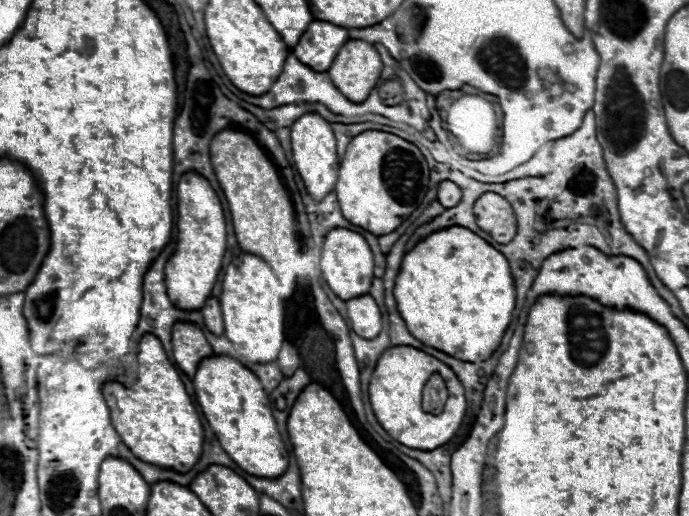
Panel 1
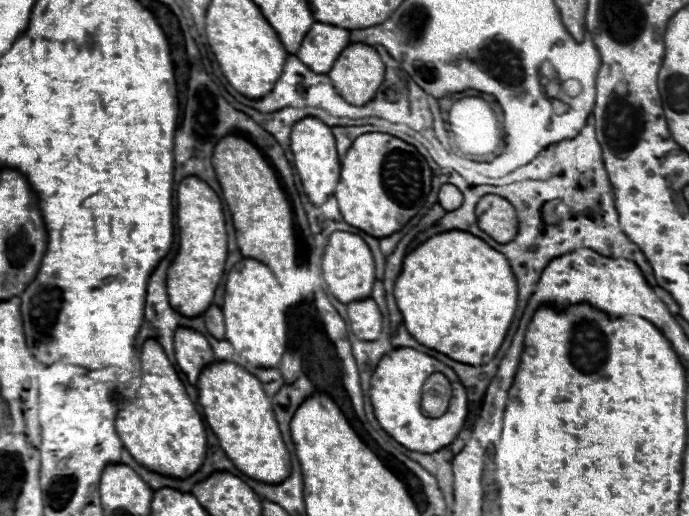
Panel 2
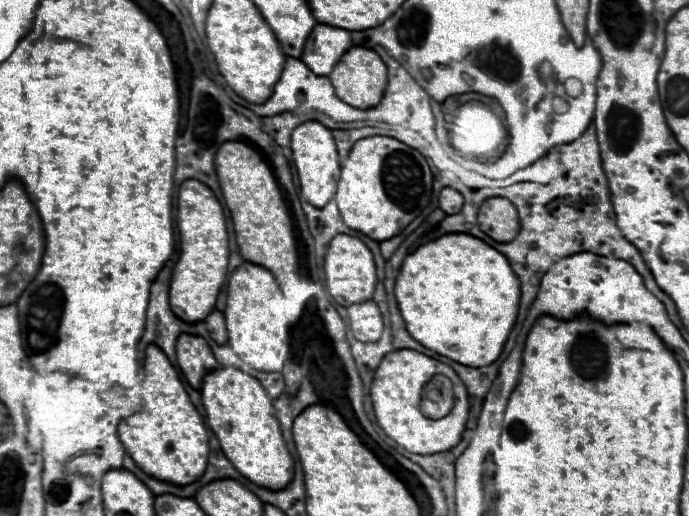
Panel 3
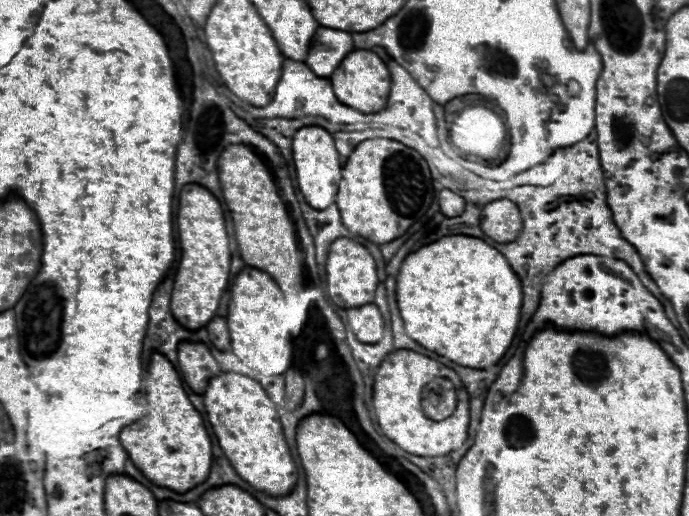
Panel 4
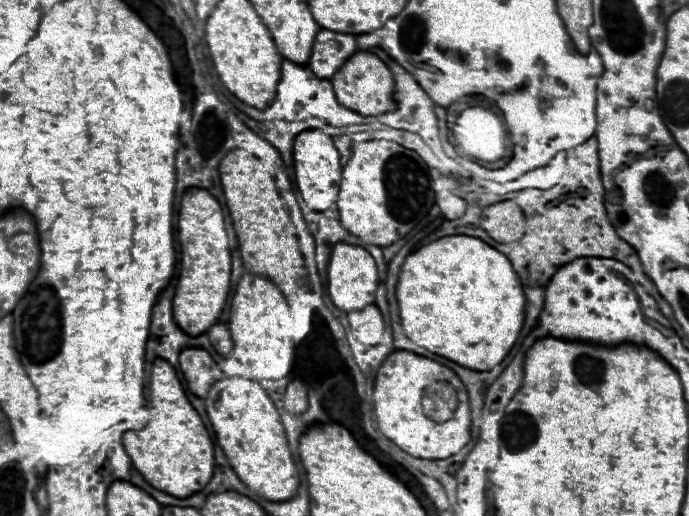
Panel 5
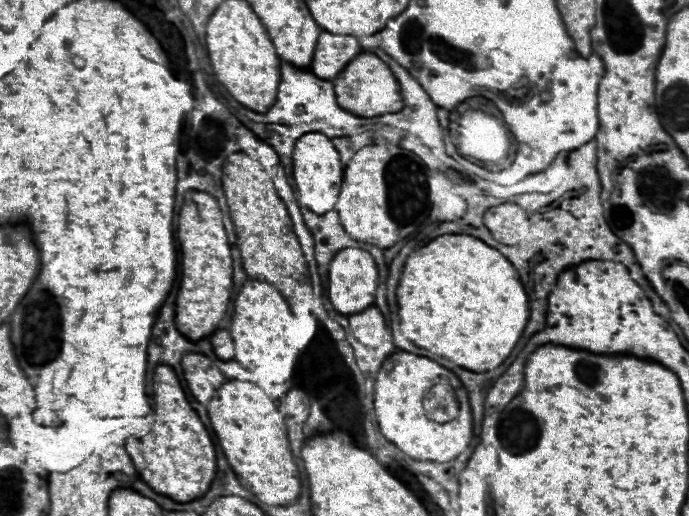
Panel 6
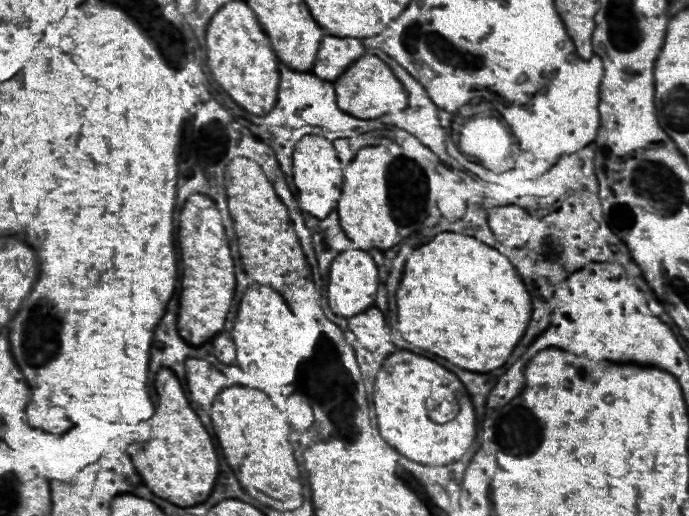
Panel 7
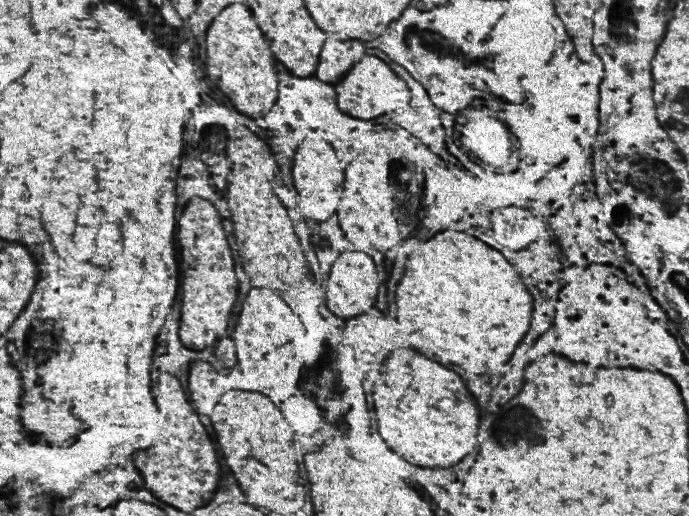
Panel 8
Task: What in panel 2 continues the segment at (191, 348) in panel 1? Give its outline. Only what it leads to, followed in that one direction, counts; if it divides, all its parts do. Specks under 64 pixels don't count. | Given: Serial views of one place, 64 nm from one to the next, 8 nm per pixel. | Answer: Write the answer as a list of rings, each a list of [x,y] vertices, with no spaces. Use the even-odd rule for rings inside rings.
[[[188,328],[176,330],[174,352],[176,352],[176,362],[178,362],[180,370],[188,376],[190,384],[196,384],[200,372],[206,366],[216,362],[208,340],[200,332],[194,332]]]

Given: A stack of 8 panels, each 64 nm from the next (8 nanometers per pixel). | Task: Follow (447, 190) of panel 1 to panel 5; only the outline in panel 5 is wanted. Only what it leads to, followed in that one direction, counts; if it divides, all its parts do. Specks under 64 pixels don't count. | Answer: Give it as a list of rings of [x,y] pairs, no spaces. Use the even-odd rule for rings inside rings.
[[[446,192],[444,196],[438,198],[438,206],[440,206],[440,212],[448,218],[448,220],[456,220],[464,214],[466,210],[466,202],[458,196],[454,196],[452,192]]]

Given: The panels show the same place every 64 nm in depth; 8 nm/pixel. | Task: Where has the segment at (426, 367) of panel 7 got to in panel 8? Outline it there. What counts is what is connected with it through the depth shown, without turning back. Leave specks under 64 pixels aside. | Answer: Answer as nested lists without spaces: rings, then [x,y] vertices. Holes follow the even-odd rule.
[[[410,348],[394,350],[384,366],[382,366],[382,378],[374,388],[372,400],[374,400],[374,416],[378,430],[384,438],[384,442],[400,454],[404,460],[408,460],[412,466],[434,466],[434,464],[456,464],[460,462],[470,448],[474,446],[474,438],[478,432],[480,422],[480,404],[478,400],[468,392],[462,380],[458,376],[454,378],[456,388],[456,418],[450,424],[434,424],[428,418],[430,404],[426,404],[426,398],[422,400],[422,388],[430,384],[430,372],[432,370],[446,370],[438,362],[432,362],[428,358],[418,356]]]

